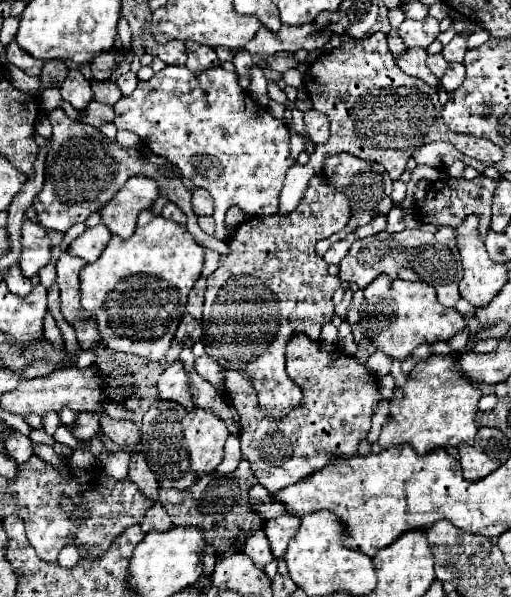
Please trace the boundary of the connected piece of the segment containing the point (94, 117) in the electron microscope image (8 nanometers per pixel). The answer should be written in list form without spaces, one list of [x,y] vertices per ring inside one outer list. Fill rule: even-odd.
[[[91,101],[87,105],[87,111],[85,111],[85,123],[87,125],[101,127],[103,123],[111,123],[113,117],[115,117],[115,113],[113,113],[113,107],[109,107],[109,105],[101,105],[97,101]]]

